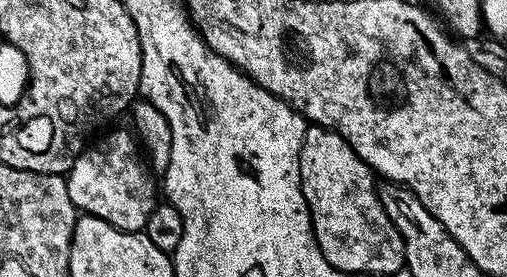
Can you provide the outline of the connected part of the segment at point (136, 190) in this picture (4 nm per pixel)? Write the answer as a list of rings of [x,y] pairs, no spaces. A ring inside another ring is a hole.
[[[111,132],[104,140],[84,147],[65,179],[69,198],[80,213],[101,218],[126,232],[143,232],[157,203],[157,180],[141,159],[136,137],[127,132]]]

